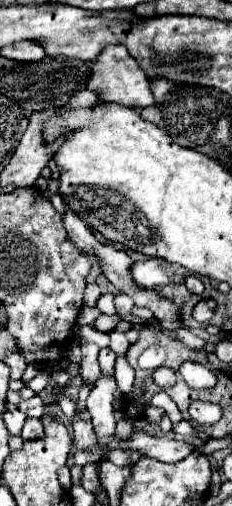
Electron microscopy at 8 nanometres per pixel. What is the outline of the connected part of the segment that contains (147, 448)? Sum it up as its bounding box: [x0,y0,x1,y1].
[109,431,195,463]

